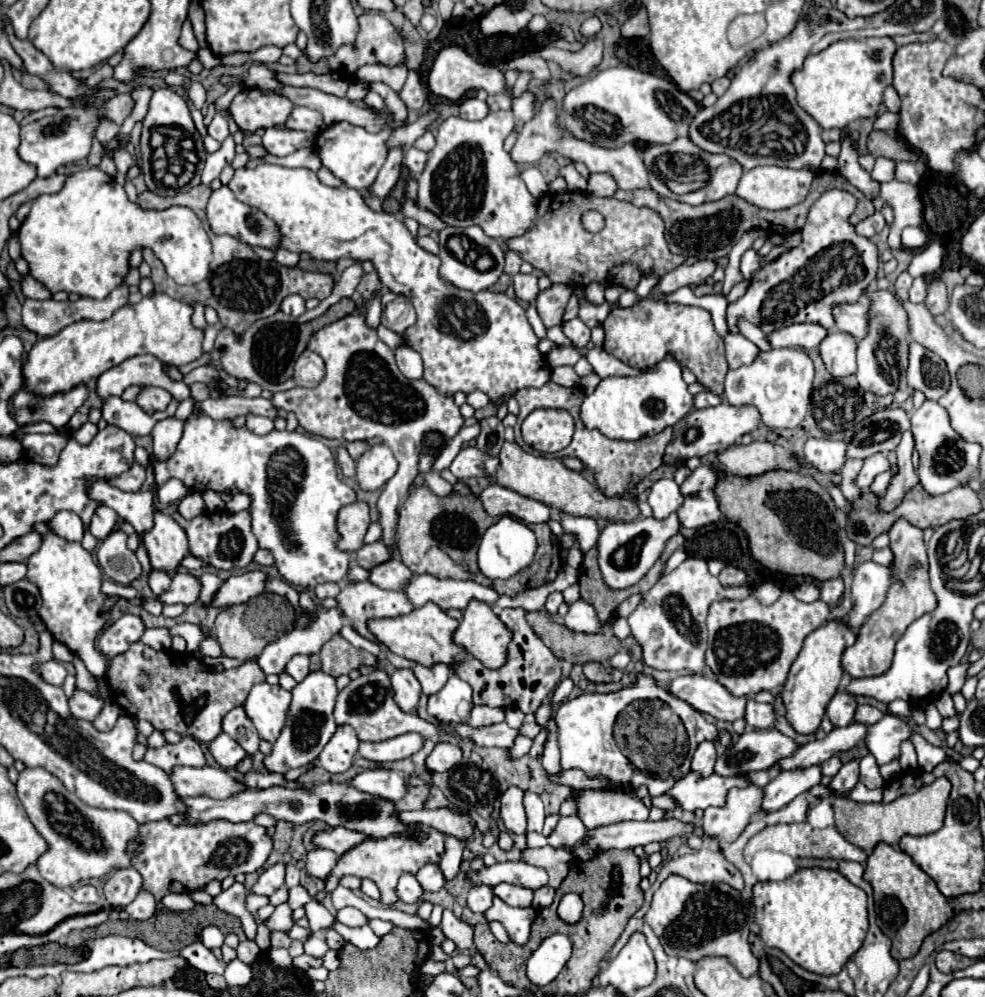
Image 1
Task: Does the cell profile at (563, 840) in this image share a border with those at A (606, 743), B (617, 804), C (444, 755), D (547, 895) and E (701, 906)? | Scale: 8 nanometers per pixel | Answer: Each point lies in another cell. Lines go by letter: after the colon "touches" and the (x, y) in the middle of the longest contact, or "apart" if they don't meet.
A: apart
B: touches (582, 822)
C: apart
D: apart
E: apart

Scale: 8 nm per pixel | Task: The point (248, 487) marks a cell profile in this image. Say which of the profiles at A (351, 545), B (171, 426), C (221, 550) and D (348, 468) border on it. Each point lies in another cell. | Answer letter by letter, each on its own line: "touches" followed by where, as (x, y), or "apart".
A: touches (338, 530)
B: touches (175, 447)
C: touches (252, 530)
D: touches (340, 473)

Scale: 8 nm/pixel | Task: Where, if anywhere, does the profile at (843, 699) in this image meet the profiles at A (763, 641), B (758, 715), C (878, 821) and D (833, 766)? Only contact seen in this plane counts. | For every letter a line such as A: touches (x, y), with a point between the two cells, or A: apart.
A: apart
B: apart
C: apart
D: apart

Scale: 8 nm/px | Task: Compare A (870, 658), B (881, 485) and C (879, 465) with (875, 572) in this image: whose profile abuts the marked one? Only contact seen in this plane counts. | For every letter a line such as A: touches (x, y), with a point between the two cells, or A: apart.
A: touches (884, 598)
B: apart
C: apart

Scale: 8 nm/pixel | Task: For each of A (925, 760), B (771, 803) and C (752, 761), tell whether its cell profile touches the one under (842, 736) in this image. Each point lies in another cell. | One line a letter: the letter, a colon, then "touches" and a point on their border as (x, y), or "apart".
A: apart
B: touches (800, 767)
C: touches (790, 756)

